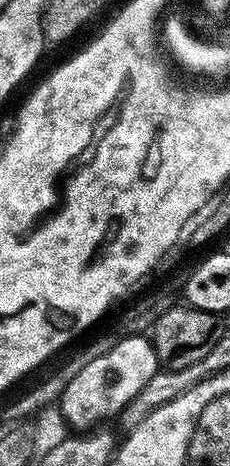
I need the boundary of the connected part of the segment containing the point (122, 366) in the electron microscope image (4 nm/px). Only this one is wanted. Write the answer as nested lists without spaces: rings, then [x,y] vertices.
[[[128,334],[128,337],[117,339],[117,342],[108,353],[102,354],[102,358],[94,358],[94,362],[89,362],[80,373],[74,378],[70,378],[70,382],[66,386],[66,390],[60,396],[58,407],[64,416],[64,420],[69,429],[86,428],[82,430],[92,430],[103,420],[119,417],[120,411],[126,406],[126,402],[130,402],[130,398],[134,398],[134,394],[138,394],[138,390],[142,390],[142,386],[146,386],[146,382],[150,382],[150,378],[154,378],[154,374],[158,371],[158,361],[156,352],[152,348],[152,341],[144,334]]]

